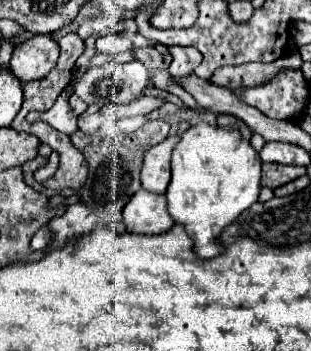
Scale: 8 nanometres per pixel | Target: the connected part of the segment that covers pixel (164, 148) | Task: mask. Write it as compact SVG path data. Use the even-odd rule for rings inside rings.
M181 122L175 136L169 136L165 142L147 150L147 154L143 156L143 168L141 168L141 186L145 190L151 190L155 194L163 194L167 190L169 178L171 178L171 172L169 172L171 150L179 142L180 134L189 127L188 122Z

